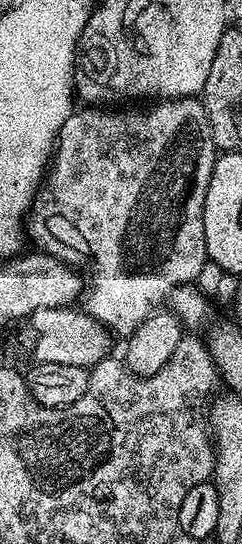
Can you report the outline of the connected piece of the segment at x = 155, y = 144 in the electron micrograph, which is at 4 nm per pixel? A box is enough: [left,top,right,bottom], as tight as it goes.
[27,97,219,337]

